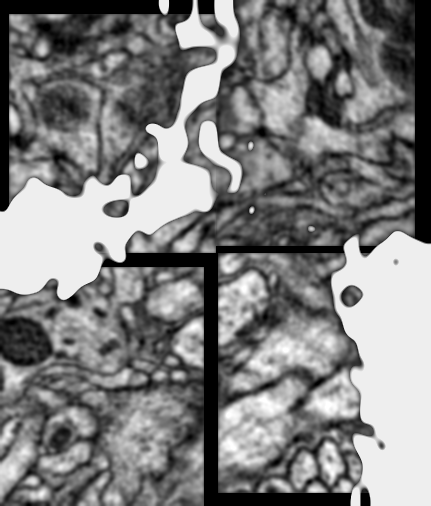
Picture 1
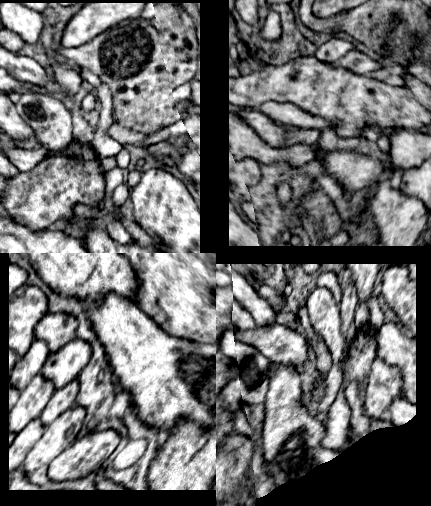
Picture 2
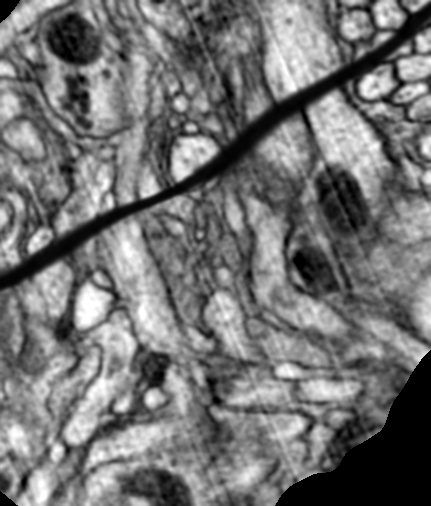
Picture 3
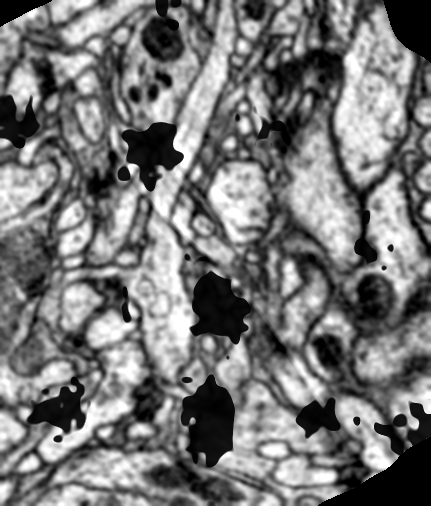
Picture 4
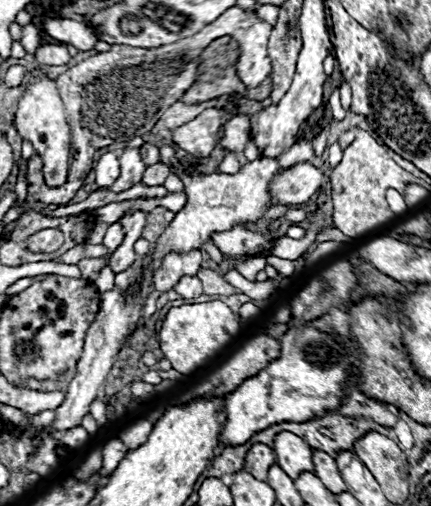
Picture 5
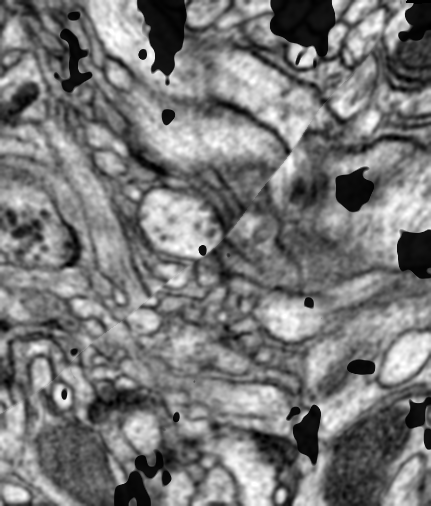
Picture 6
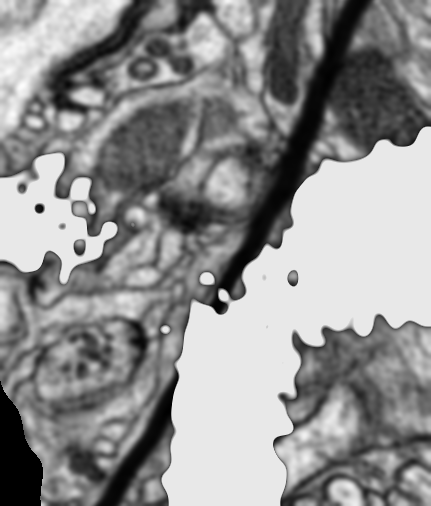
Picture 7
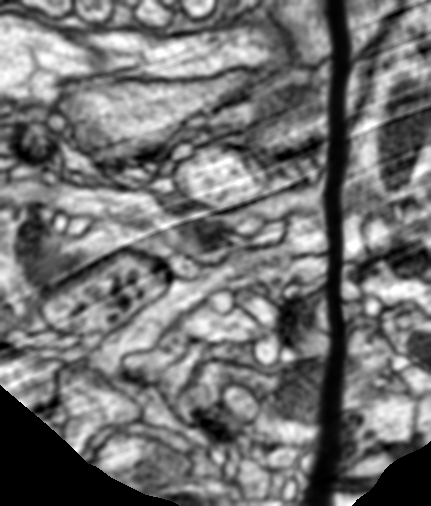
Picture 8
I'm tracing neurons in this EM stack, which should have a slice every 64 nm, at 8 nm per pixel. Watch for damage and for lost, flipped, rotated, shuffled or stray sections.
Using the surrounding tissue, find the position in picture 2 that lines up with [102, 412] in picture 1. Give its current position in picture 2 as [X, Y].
[70, 145]

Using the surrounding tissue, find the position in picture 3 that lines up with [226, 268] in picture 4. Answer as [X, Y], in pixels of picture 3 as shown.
[189, 221]

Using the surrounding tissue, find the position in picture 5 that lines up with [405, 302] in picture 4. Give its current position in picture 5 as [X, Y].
[355, 373]

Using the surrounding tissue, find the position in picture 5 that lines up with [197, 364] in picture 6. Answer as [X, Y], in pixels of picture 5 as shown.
[239, 223]

